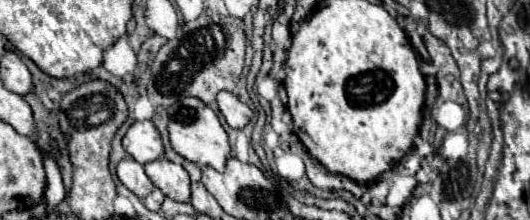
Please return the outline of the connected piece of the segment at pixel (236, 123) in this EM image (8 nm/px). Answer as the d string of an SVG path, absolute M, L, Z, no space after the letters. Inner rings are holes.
M230 91L218 93L218 107L220 107L222 115L226 117L228 125L234 129L244 129L252 119L252 109Z

